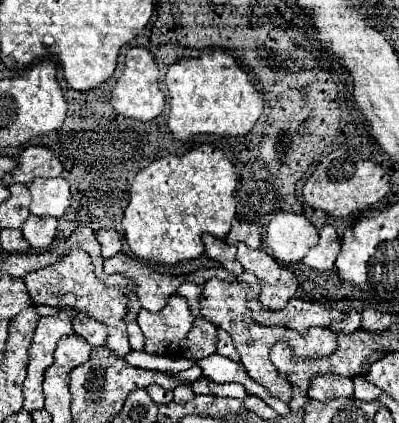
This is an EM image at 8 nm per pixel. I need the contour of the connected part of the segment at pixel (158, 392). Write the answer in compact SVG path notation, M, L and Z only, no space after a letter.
M156 384L146 386L146 392L148 392L148 394L152 396L152 400L154 400L154 402L158 402L158 404L166 404L166 402L170 402L170 400L172 400L172 390L166 390L166 388L156 386Z

